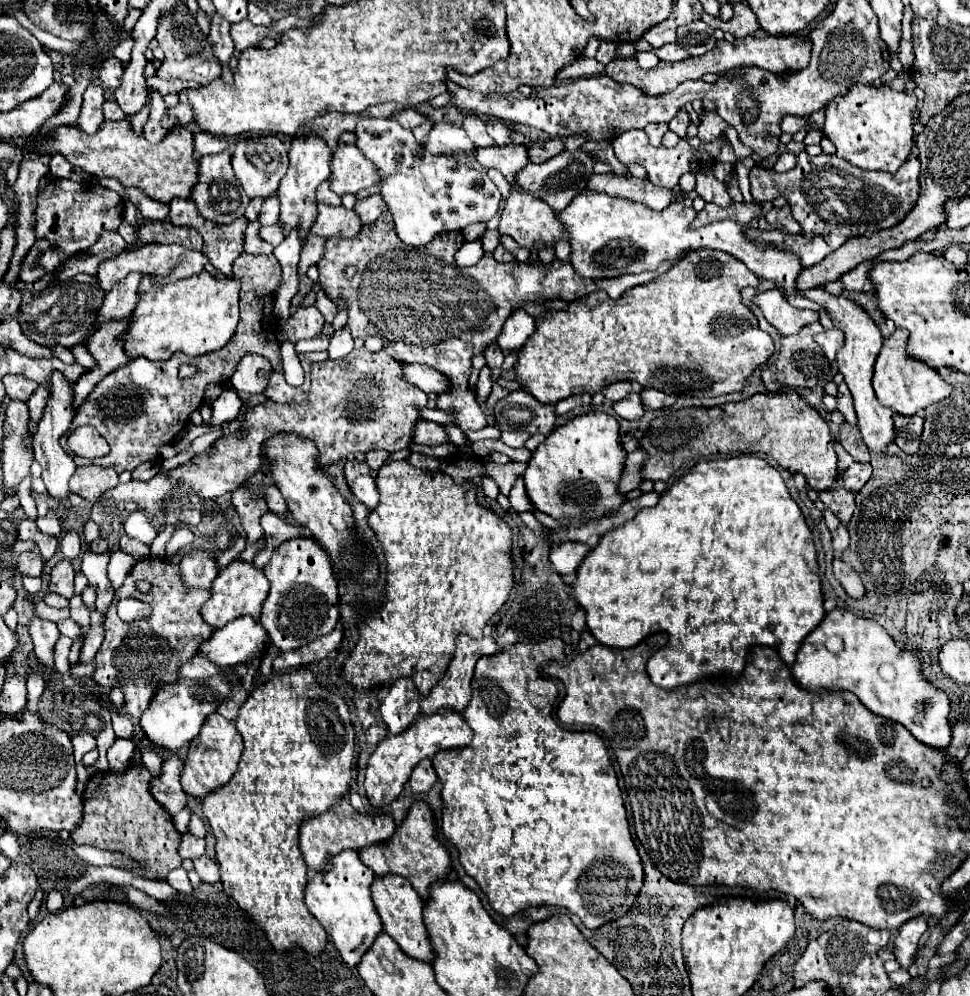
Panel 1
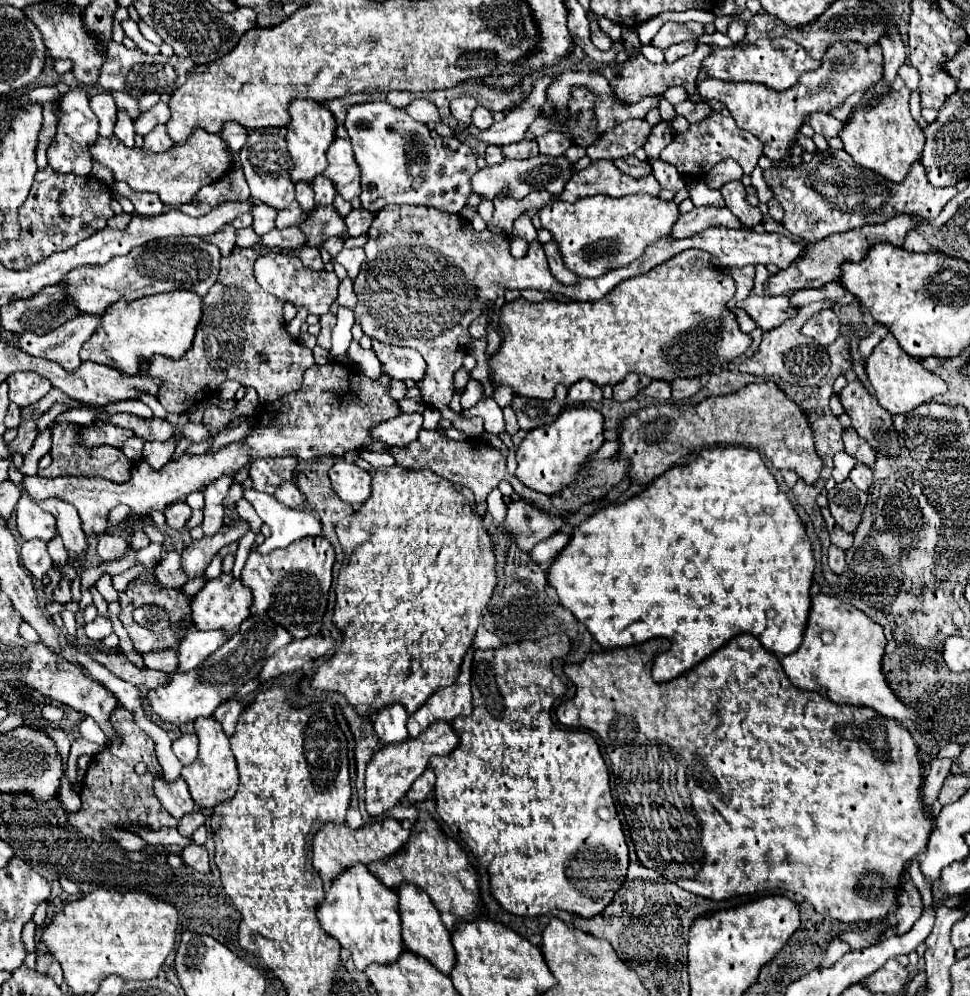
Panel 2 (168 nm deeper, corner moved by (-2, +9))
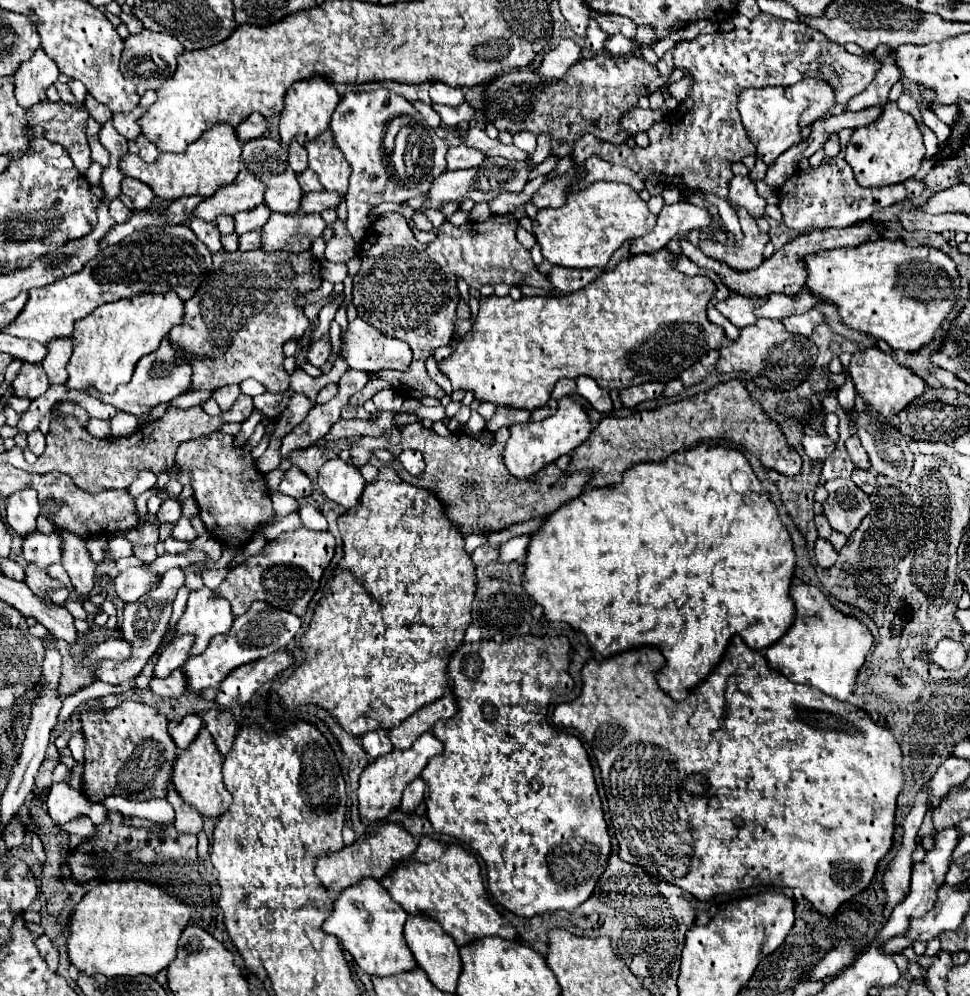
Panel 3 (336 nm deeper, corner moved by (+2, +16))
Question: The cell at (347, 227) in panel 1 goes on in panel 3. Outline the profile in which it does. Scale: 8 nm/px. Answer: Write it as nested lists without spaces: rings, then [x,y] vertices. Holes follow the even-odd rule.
[[[272,212],[262,228],[262,248],[266,252],[304,252],[322,236],[326,222],[320,214],[280,214]]]

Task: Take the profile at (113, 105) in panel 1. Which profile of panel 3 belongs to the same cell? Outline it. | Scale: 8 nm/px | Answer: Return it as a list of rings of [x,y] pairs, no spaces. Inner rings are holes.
[[[86,94],[86,100],[84,100],[90,116],[98,122],[98,124],[104,124],[108,118],[112,118],[112,112],[104,106],[104,104],[98,104],[98,100],[94,100],[94,96]]]

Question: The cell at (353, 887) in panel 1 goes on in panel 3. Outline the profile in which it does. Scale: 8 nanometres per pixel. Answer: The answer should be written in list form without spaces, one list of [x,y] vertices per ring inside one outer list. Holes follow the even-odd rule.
[[[368,878],[338,894],[338,898],[334,900],[334,908],[324,920],[322,928],[324,932],[340,938],[342,946],[354,956],[354,962],[368,976],[394,976],[416,968],[416,960],[408,950],[402,934],[406,918],[406,910],[392,900],[386,888],[378,880]]]

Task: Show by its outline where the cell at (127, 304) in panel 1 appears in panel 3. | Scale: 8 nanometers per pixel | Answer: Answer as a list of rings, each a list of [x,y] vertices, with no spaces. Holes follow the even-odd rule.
[[[70,338],[52,340],[50,344],[46,344],[46,360],[42,360],[42,366],[50,378],[50,384],[66,382],[66,364],[70,354],[72,354]]]

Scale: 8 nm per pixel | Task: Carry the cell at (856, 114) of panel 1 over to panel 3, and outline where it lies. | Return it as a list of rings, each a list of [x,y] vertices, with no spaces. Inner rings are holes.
[[[892,100],[882,106],[882,114],[874,124],[856,128],[846,146],[846,162],[852,166],[860,186],[900,184],[918,172],[924,154],[926,150],[916,120],[908,112],[902,112]]]

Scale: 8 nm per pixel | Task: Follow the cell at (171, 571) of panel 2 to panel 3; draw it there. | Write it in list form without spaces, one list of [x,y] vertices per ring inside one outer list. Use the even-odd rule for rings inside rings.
[[[144,564],[144,566],[126,568],[112,580],[112,584],[114,584],[118,598],[122,598],[124,602],[136,602],[158,580],[160,580],[160,576],[156,572],[152,572],[148,564]]]

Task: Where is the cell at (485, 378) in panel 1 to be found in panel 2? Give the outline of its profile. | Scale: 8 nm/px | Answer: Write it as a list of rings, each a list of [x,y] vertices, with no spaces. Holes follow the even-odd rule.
[[[470,379],[468,385],[466,385],[466,391],[464,391],[462,397],[460,397],[460,405],[462,405],[462,409],[470,409],[470,407],[474,407],[474,405],[480,401],[482,393],[484,393],[482,385],[480,385],[478,381]]]

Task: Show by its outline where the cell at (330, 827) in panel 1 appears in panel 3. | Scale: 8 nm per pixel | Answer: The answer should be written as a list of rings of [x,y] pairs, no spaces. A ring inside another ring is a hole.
[[[384,822],[380,826],[380,830],[374,832],[374,840],[372,840],[372,834],[366,834],[364,838],[356,840],[350,846],[344,846],[338,852],[318,856],[318,860],[316,860],[316,876],[320,878],[320,882],[324,886],[328,886],[326,890],[330,894],[338,894],[344,888],[348,888],[352,884],[358,884],[366,876],[382,878],[394,864],[398,864],[400,860],[406,860],[414,850],[416,850],[416,840],[406,828],[402,828],[400,824]]]

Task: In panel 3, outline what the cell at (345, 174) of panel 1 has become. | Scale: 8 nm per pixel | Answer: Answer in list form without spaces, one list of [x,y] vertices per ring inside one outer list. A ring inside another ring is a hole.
[[[332,130],[322,132],[318,138],[306,142],[308,150],[308,164],[318,174],[322,186],[330,192],[346,194],[350,166],[338,148],[334,148]]]

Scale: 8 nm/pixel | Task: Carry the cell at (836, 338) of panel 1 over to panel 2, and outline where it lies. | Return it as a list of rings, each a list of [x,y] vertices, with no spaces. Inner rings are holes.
[[[822,309],[814,313],[806,321],[806,327],[802,327],[802,335],[816,339],[820,345],[830,345],[838,337],[838,331],[840,331],[840,323],[832,309]]]

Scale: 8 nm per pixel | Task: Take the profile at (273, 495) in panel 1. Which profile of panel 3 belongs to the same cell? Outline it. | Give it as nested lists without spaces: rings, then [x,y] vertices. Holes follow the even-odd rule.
[[[292,466],[290,470],[286,470],[284,480],[280,482],[278,490],[286,496],[300,500],[300,498],[306,498],[306,496],[312,494],[312,484],[310,484],[310,478],[300,468]]]

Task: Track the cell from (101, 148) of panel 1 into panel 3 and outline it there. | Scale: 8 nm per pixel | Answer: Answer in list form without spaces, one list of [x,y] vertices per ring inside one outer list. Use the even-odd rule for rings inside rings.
[[[220,124],[202,132],[202,136],[196,142],[192,142],[182,154],[160,154],[154,164],[146,164],[144,160],[140,160],[138,154],[126,152],[126,156],[122,156],[118,164],[122,164],[124,176],[138,178],[140,182],[148,184],[154,190],[154,194],[162,200],[176,200],[180,196],[208,198],[220,186],[234,182],[242,168],[240,152],[242,142],[236,138],[234,128],[228,124]]]

